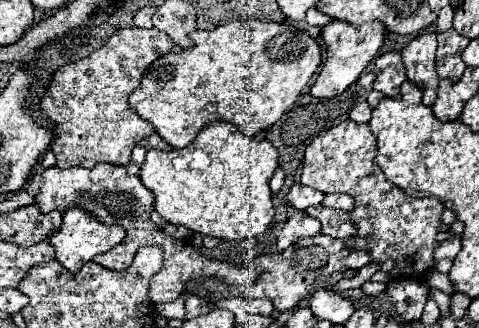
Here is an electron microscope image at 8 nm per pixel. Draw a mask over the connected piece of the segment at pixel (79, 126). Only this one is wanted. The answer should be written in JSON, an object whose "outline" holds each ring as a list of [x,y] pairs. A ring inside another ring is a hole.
{"outline":[[[124,28],[124,30],[114,32],[114,36],[110,36],[108,42],[94,54],[90,54],[78,62],[72,62],[68,66],[62,66],[54,72],[50,88],[48,88],[46,96],[42,98],[42,110],[46,114],[44,124],[48,124],[54,132],[50,150],[54,152],[54,156],[58,160],[56,162],[58,168],[70,168],[70,166],[94,168],[100,162],[126,166],[130,162],[130,154],[132,154],[132,148],[136,146],[136,142],[154,134],[154,128],[146,120],[142,120],[136,112],[132,112],[132,108],[128,106],[128,96],[140,84],[144,68],[148,68],[154,60],[158,60],[172,48],[174,48],[174,42],[156,28],[150,28],[150,30]]]}

